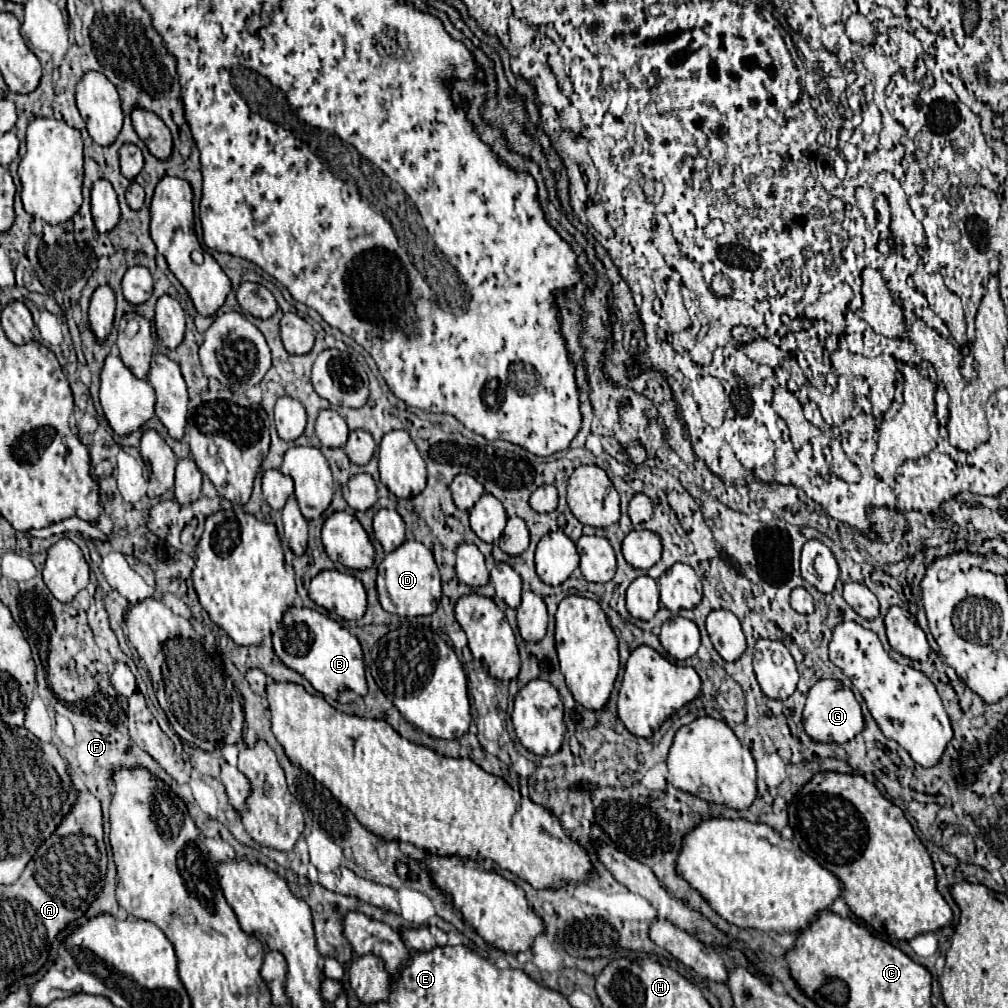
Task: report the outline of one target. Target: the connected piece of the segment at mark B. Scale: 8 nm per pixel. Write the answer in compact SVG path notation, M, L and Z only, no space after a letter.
M290 607L278 631L272 637L276 655L302 677L306 677L312 687L324 697L332 697L340 703L352 703L368 693L364 677L364 655L358 639L344 629L338 621L320 615L314 609Z

